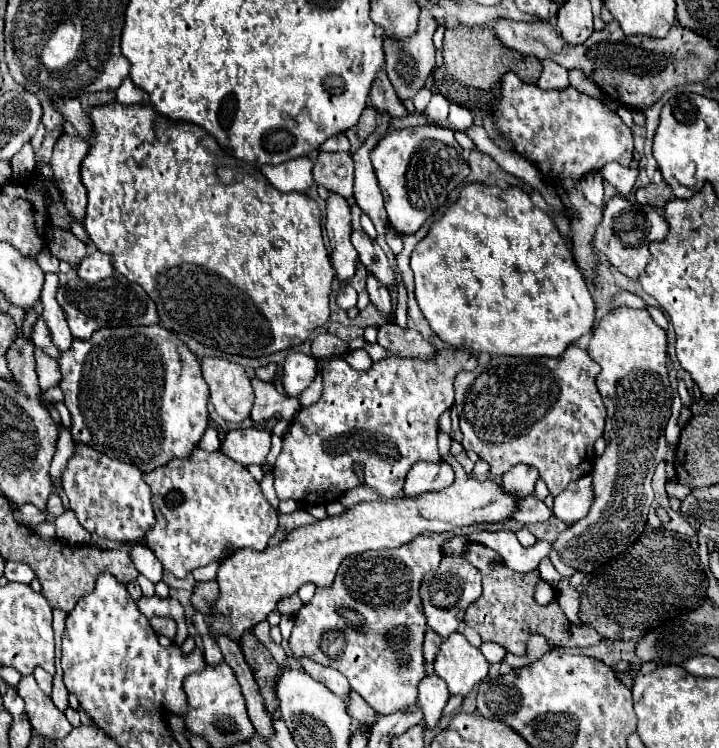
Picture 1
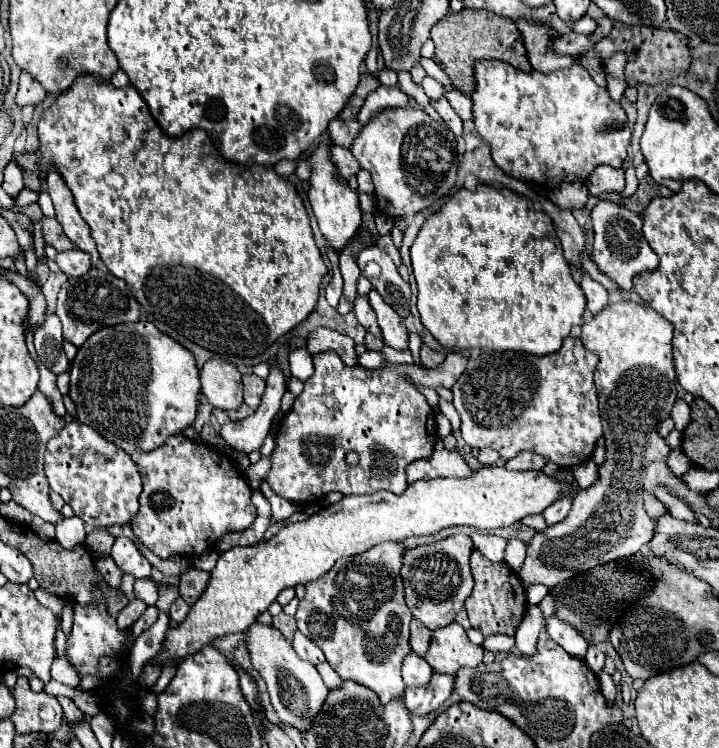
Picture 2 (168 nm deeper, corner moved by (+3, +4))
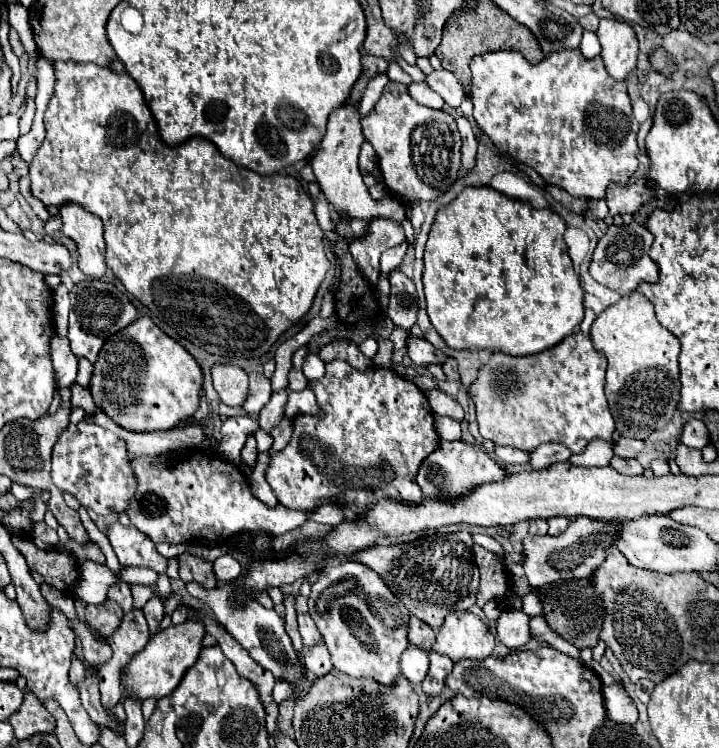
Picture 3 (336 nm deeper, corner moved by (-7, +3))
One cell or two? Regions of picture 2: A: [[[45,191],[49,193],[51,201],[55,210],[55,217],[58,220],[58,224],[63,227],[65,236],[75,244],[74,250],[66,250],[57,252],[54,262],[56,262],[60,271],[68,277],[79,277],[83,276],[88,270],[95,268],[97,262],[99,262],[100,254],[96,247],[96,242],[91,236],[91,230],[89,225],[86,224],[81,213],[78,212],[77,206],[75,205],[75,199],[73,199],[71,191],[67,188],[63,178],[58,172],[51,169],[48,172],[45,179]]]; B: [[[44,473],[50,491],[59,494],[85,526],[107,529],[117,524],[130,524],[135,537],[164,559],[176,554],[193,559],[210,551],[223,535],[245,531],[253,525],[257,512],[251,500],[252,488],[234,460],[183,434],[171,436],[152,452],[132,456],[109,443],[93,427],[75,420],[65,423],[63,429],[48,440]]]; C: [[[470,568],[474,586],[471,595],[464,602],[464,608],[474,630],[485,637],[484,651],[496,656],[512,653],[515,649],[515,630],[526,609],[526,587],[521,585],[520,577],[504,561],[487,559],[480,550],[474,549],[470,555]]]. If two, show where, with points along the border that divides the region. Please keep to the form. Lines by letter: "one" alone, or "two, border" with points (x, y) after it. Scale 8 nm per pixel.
A: two, border (76, 248), (81, 249), (89, 256), (92, 267)
B: two, border (133, 456), (133, 462), (140, 476), (141, 490), (137, 499), (138, 509), (129, 523)
C: two, border (513, 636), (507, 633), (493, 633), (485, 637)

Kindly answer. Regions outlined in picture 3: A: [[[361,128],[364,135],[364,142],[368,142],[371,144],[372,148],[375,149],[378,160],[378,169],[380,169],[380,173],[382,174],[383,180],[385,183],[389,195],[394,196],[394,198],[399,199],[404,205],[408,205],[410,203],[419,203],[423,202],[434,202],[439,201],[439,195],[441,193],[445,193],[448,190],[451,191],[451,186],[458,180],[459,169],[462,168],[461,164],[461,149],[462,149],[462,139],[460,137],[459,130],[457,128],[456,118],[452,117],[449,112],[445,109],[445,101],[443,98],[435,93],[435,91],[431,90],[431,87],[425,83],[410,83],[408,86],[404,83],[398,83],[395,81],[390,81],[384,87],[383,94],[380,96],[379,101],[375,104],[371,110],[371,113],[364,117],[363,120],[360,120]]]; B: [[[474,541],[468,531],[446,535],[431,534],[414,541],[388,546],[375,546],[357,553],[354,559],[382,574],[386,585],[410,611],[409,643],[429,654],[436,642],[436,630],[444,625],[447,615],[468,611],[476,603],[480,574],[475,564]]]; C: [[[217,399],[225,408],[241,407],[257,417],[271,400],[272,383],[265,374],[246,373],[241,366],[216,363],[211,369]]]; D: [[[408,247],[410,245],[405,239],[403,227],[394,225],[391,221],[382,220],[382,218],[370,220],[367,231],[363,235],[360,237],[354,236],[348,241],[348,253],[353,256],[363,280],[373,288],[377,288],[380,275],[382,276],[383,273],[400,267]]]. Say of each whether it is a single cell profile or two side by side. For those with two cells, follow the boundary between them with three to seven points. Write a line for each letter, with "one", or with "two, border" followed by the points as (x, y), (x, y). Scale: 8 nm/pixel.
A: two, border (408, 86), (408, 93), (420, 104), (436, 109), (444, 109)
B: two, border (412, 616), (424, 620), (435, 630)
C: two, border (248, 374), (248, 394), (243, 405)
D: two, border (406, 240), (399, 245), (388, 248), (379, 257), (380, 274)

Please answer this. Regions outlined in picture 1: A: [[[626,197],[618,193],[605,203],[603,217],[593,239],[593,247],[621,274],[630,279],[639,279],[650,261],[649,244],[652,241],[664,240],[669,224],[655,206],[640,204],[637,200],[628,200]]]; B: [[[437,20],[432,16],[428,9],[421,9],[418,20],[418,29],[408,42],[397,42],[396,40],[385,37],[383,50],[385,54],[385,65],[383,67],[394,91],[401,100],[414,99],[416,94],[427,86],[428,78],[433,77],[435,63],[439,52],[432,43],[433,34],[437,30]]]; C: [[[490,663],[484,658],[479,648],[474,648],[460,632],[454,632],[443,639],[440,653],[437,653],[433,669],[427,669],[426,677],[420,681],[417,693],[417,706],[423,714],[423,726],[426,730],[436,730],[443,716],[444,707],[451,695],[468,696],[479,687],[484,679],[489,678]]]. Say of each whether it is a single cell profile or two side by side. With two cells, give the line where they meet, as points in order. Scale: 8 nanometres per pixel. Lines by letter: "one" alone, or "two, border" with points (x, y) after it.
A: one
B: one
C: two, border (433, 669), (446, 684), (450, 695)

